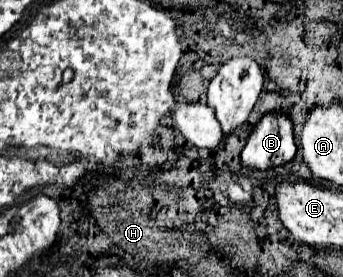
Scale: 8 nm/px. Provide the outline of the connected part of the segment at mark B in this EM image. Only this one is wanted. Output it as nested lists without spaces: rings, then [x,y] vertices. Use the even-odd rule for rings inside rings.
[[[267,112],[261,116],[261,120],[255,124],[253,132],[247,138],[247,144],[241,152],[243,166],[253,166],[259,170],[265,170],[269,166],[281,166],[285,162],[291,162],[295,158],[295,140],[293,140],[293,122],[285,112]]]

